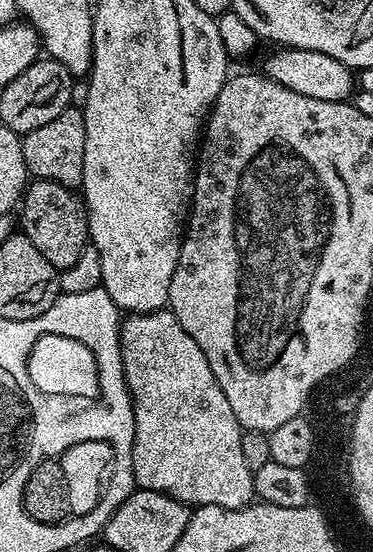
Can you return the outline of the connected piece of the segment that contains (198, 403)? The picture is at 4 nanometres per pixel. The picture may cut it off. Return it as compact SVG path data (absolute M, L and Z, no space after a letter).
M169 310L156 312L135 312L127 315L121 321L118 329L120 347L122 348L122 365L124 366L124 378L130 391L130 401L134 411L134 445L132 446L132 466L134 483L144 490L156 490L176 498L181 504L187 506L224 506L225 508L243 508L255 499L254 494L254 469L244 462L244 454L240 451L240 438L244 431L239 424L236 414L232 414L232 406L228 406L228 398L224 398L224 390L220 390L220 382L216 382L216 374L212 374L212 366L208 366L208 358L204 358L204 350L196 346L196 341L180 326L180 322Z

